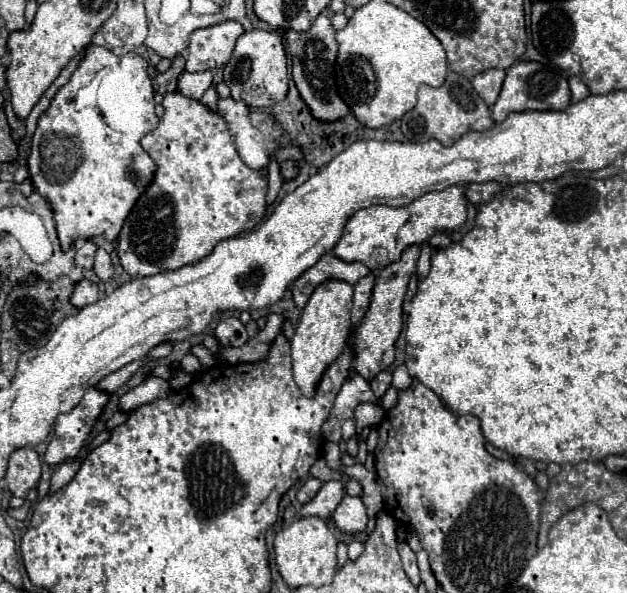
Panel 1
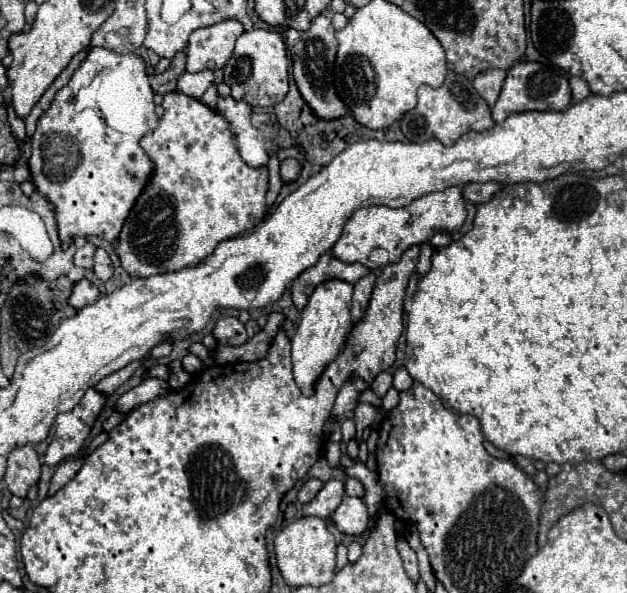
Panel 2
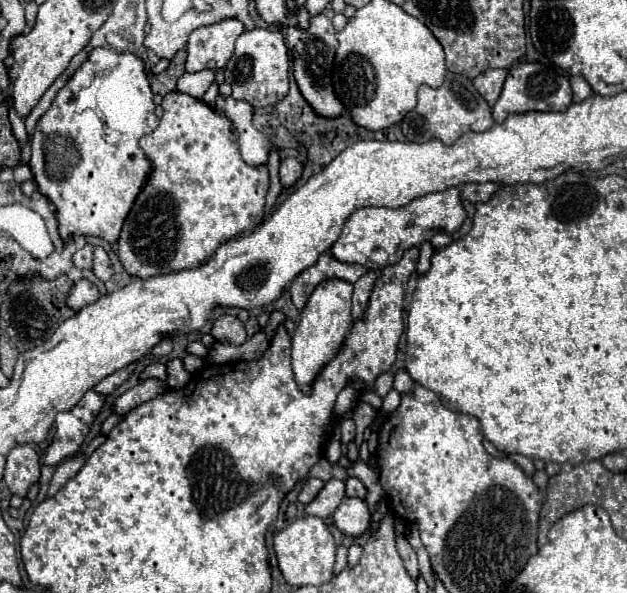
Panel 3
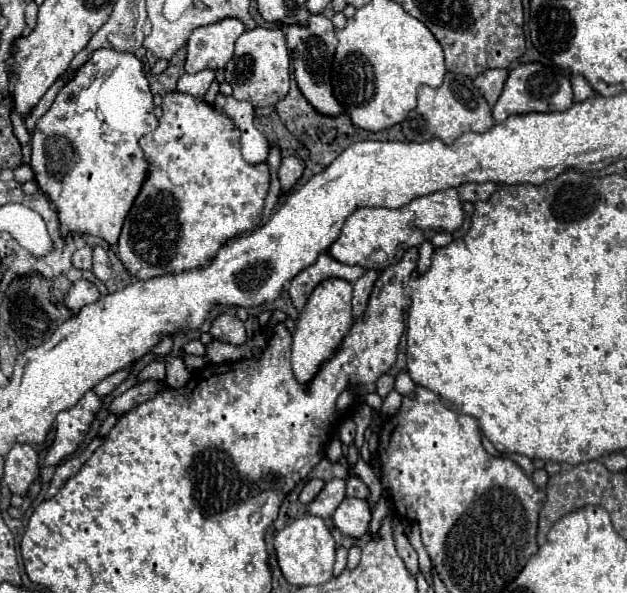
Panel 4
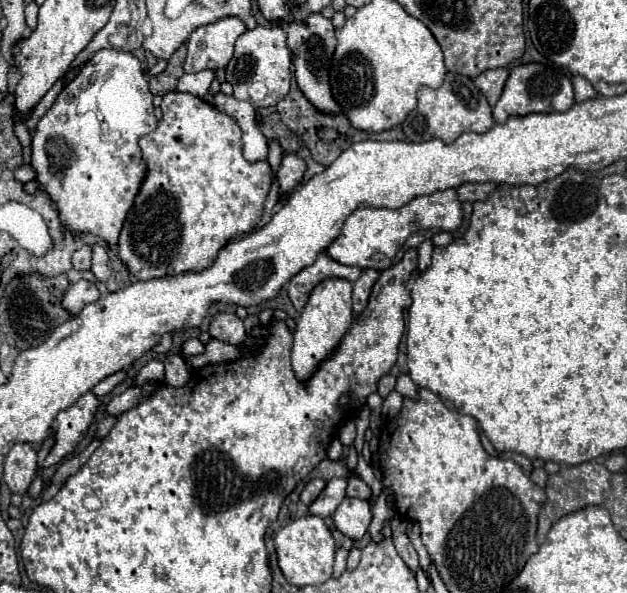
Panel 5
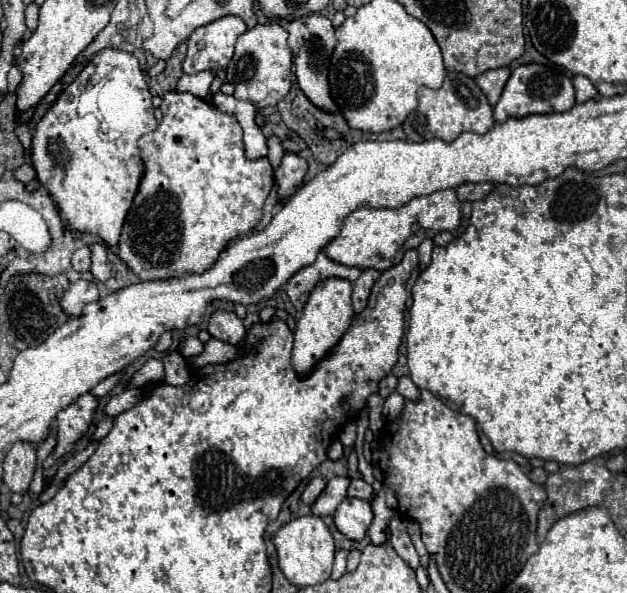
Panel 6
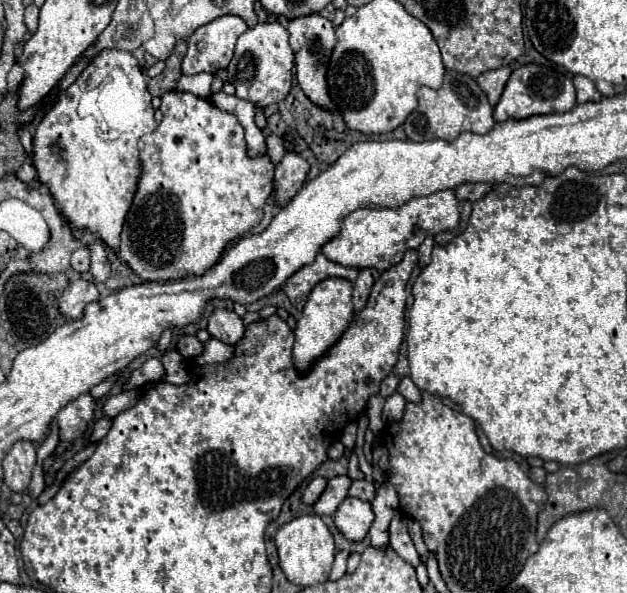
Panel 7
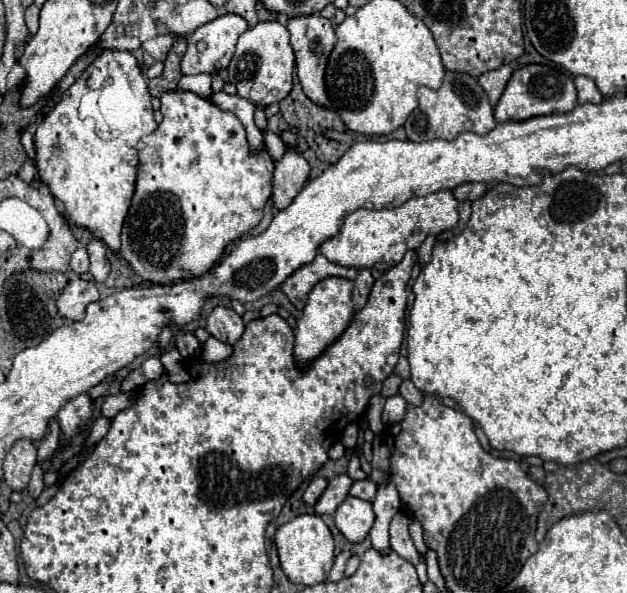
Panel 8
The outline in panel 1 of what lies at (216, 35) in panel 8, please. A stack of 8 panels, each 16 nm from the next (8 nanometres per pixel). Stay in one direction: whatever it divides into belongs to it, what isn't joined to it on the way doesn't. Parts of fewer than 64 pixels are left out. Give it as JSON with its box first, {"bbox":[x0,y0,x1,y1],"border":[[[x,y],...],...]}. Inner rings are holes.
{"bbox":[186,20,242,72],"border":[[[232,20],[192,32],[186,58],[186,72],[222,68],[230,60],[232,48],[242,32],[242,26]]]}

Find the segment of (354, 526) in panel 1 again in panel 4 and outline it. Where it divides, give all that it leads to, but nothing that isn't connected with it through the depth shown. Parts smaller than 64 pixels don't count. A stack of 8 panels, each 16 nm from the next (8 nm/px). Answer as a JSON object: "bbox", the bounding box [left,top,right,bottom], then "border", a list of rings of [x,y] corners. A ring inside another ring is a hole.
{"bbox":[334,498,370,538],"border":[[[344,498],[342,504],[336,508],[334,512],[334,524],[336,528],[346,534],[346,536],[352,536],[352,538],[360,538],[368,526],[370,526],[370,508],[368,508],[368,502],[366,500],[360,500],[360,498]]]}

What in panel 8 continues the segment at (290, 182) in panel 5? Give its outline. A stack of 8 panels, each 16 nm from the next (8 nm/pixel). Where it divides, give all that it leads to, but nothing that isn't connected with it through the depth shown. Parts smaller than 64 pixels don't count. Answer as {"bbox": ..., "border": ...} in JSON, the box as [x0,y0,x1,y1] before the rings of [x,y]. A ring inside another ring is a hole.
{"bbox":[274,150,310,208],"border":[[[286,150],[286,154],[282,156],[282,160],[276,164],[274,170],[274,206],[286,208],[292,202],[292,196],[296,196],[296,192],[300,192],[300,188],[306,184],[310,174],[310,164],[294,150]]]}

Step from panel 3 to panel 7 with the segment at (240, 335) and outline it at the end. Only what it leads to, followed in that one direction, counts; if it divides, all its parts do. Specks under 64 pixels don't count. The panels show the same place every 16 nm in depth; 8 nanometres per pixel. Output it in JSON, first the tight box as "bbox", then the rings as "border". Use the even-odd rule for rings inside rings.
{"bbox":[208,308,244,344],"border":[[[218,308],[214,310],[214,314],[210,316],[208,320],[208,332],[210,336],[226,342],[226,344],[236,344],[242,340],[244,336],[244,324],[242,324],[242,318],[232,312],[232,310],[224,310],[224,308]]]}

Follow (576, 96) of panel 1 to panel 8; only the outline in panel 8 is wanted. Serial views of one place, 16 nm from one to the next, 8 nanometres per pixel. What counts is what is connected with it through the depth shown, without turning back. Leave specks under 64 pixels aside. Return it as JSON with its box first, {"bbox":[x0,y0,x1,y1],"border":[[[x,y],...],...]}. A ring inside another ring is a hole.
{"bbox":[574,76,602,104],"border":[[[574,76],[574,86],[578,90],[578,104],[586,104],[586,102],[598,104],[602,100],[602,94],[596,88],[596,84],[586,76]]]}

